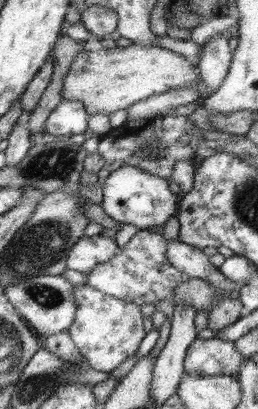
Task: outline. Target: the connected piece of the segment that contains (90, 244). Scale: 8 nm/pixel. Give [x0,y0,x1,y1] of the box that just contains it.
[66,235,120,274]

